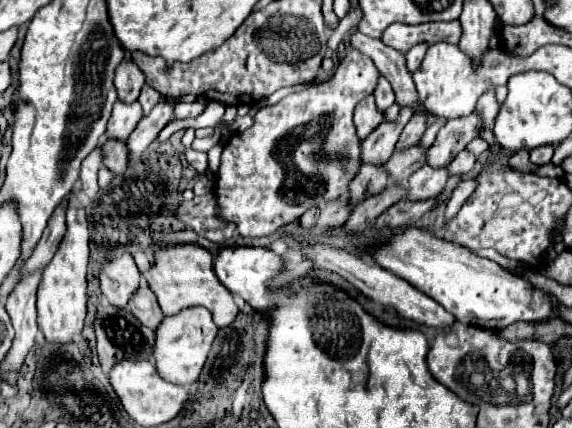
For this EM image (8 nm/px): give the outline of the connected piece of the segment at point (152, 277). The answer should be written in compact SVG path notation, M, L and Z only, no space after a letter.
M192 242L164 244L164 248L156 252L154 264L150 266L150 270L146 270L142 276L148 282L150 290L156 294L158 304L166 316L174 316L180 310L190 306L204 306L210 310L216 326L224 328L238 314L238 306L234 302L232 292L216 278L212 270L212 254L206 248L196 246Z

